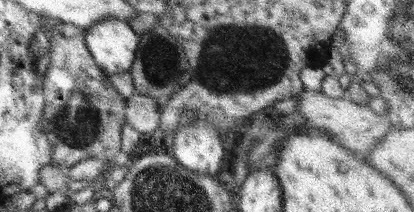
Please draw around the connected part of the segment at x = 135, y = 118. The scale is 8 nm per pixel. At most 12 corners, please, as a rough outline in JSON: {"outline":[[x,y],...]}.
{"outline":[[134,94],[126,100],[125,123],[152,134],[160,122],[159,105]]}

